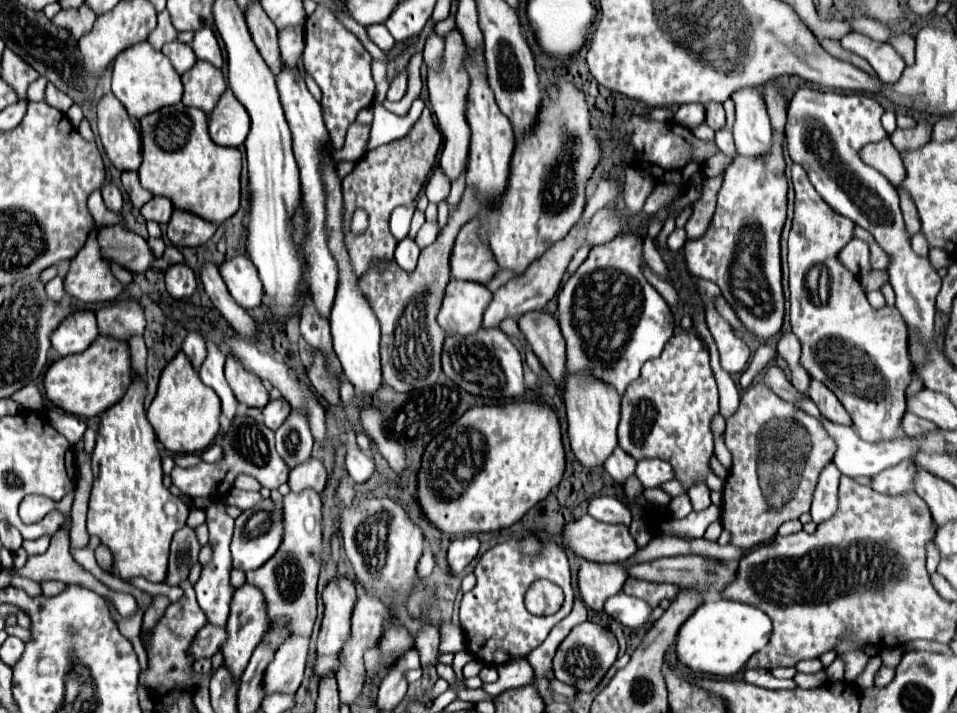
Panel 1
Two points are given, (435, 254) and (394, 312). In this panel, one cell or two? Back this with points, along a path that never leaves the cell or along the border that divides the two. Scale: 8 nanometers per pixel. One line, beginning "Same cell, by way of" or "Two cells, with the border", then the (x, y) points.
Same cell, by way of (419, 285)

